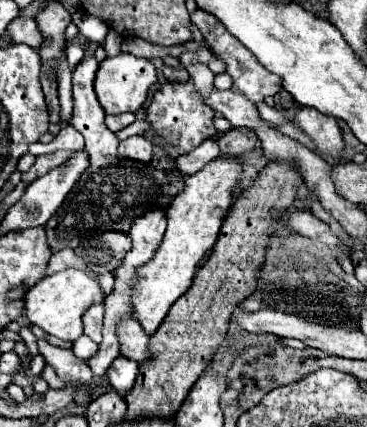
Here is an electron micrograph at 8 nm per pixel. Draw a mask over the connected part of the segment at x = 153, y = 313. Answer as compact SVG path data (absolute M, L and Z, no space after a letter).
M217 157L199 173L185 177L185 189L167 209L167 231L161 247L157 255L141 267L141 279L137 281L137 303L133 311L149 335L157 331L169 307L191 287L197 263L217 241L217 231L231 207L231 193L239 179L241 165L233 157Z

